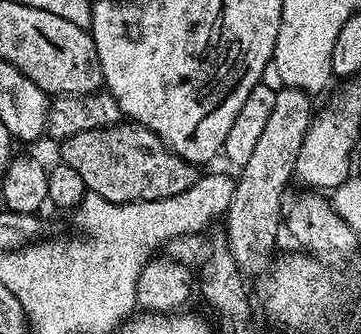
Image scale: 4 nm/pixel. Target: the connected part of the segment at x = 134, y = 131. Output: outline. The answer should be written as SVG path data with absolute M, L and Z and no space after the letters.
M121 122L98 130L82 130L82 134L59 141L58 148L59 159L82 177L88 191L110 202L172 198L184 190L190 190L198 177L197 165L174 154L174 150L161 142L158 134L135 122Z

